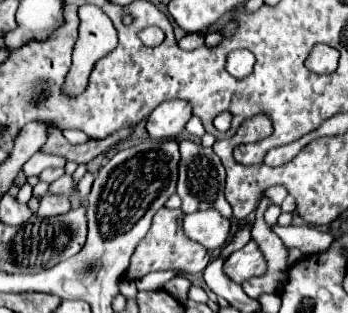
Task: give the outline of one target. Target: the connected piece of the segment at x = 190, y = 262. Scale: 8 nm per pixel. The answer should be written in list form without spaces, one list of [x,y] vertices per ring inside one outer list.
[[[159,209],[157,215],[153,217],[153,225],[147,233],[147,237],[139,243],[139,247],[135,249],[133,257],[131,257],[131,265],[125,271],[125,279],[139,279],[141,275],[147,275],[151,271],[167,271],[167,269],[181,269],[187,275],[191,273],[199,273],[207,267],[207,263],[211,261],[211,255],[207,253],[207,249],[199,243],[195,243],[193,239],[189,239],[183,231],[183,211],[181,209]]]

